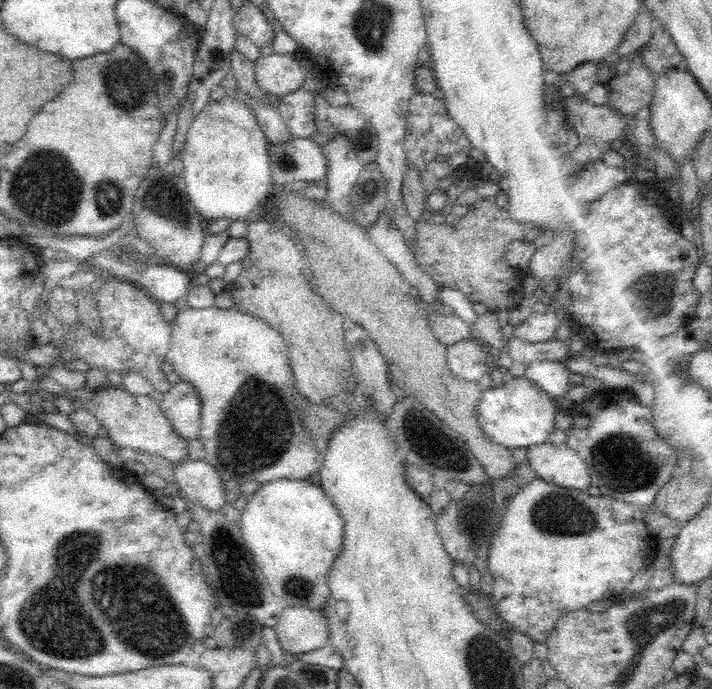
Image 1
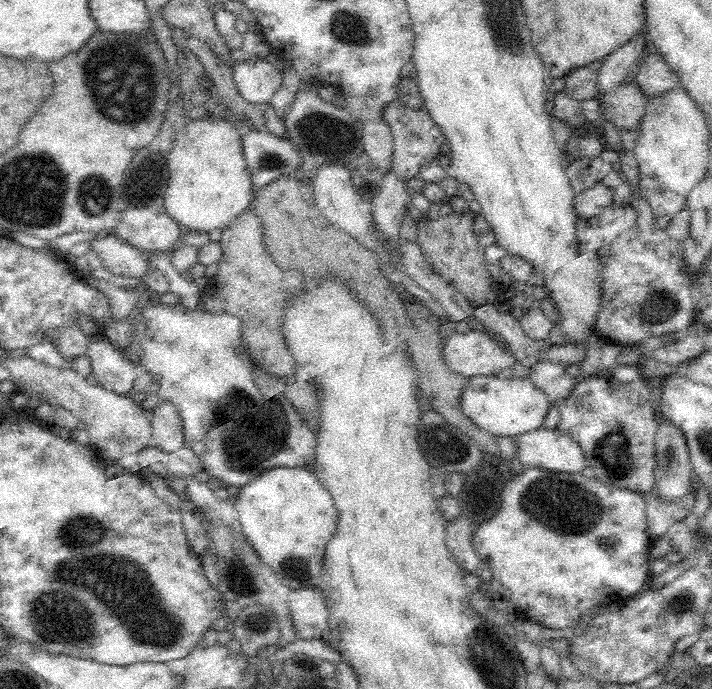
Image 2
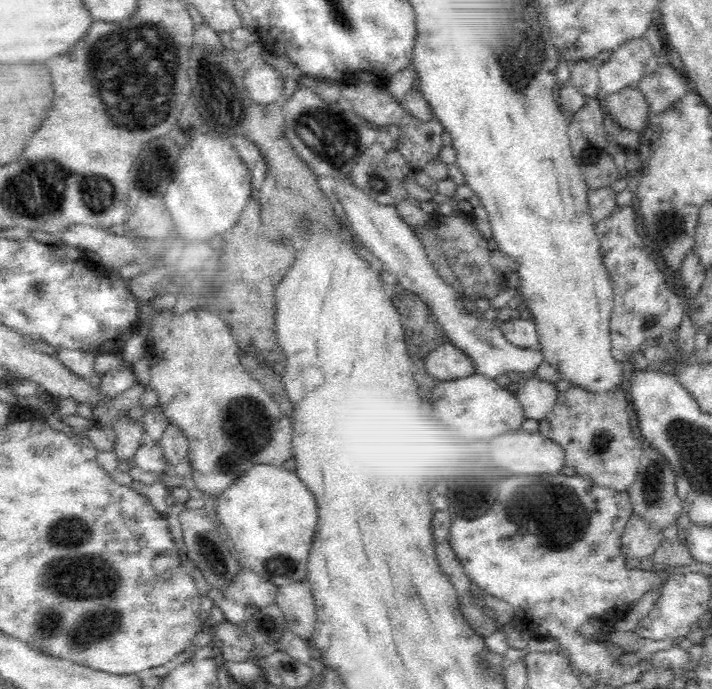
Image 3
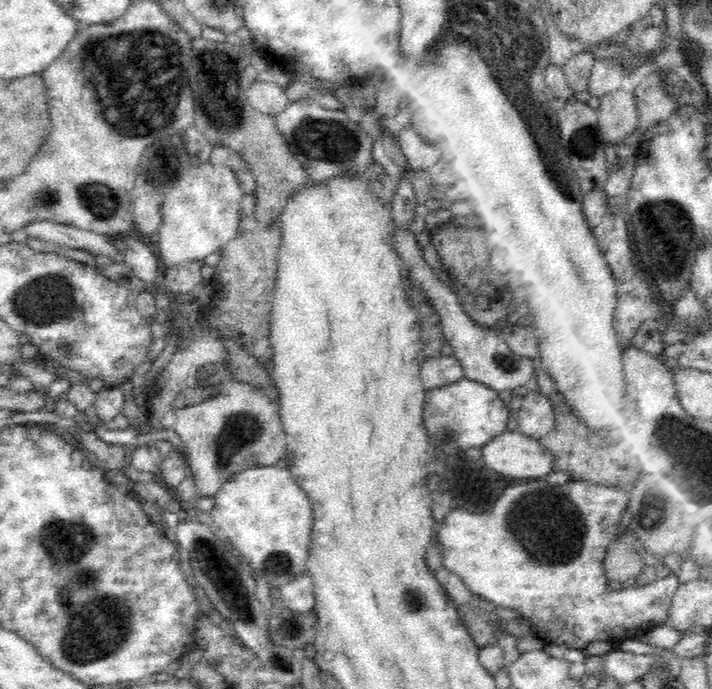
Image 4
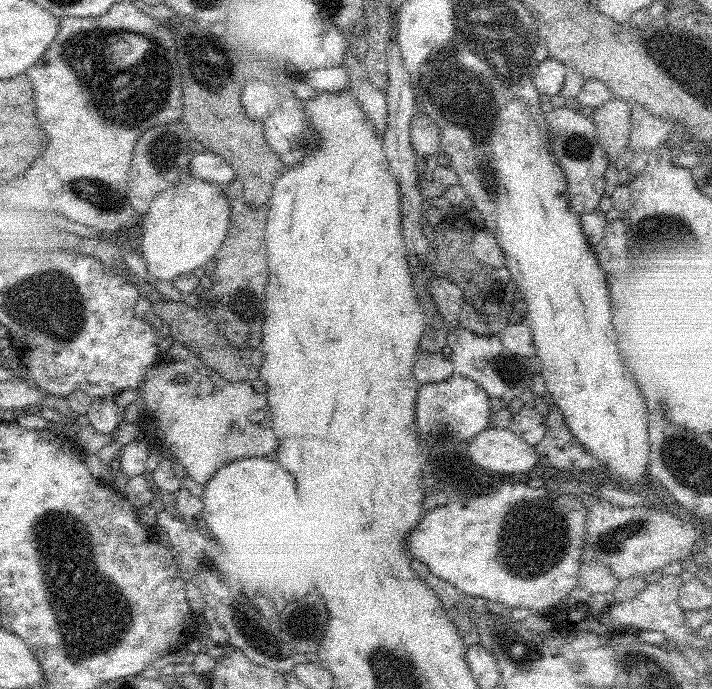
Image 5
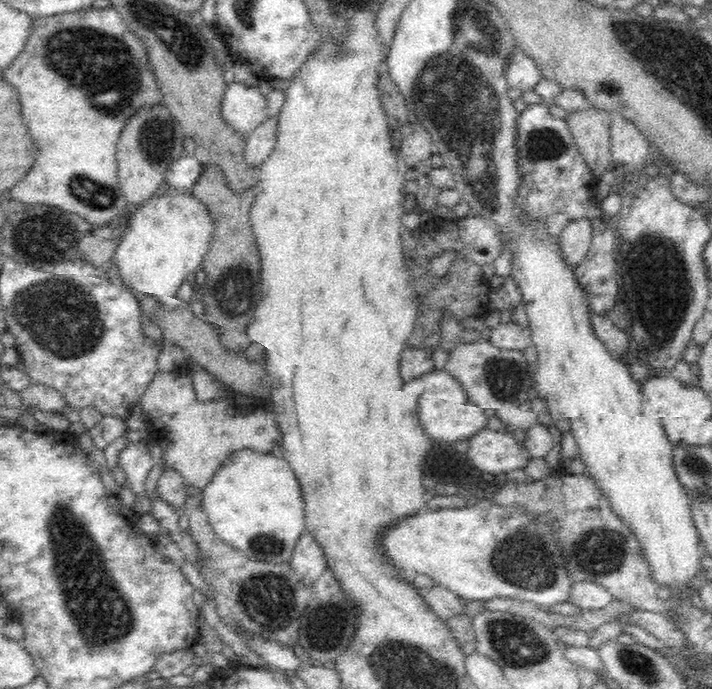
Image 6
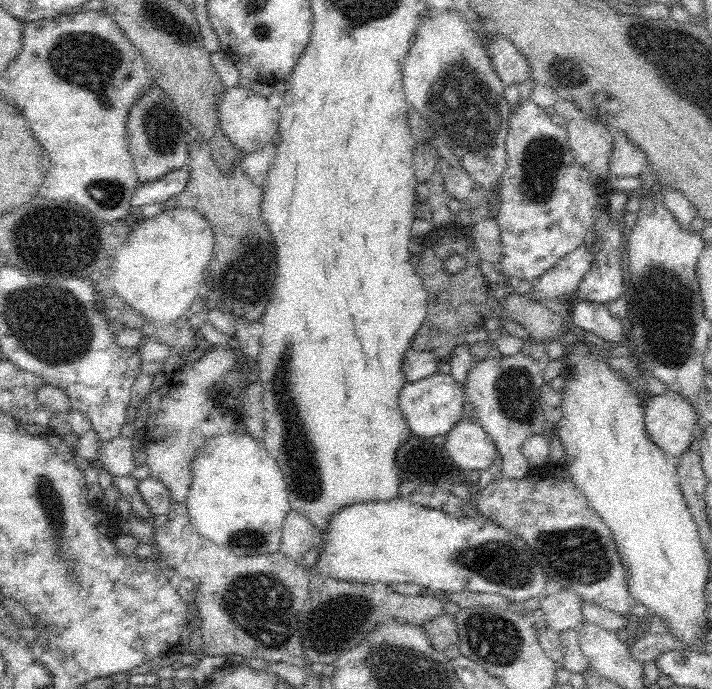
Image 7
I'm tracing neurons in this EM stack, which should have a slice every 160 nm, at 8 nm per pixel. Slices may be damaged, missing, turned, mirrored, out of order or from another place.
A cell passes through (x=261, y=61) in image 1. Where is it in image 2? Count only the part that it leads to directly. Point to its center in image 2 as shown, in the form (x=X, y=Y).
(x=258, y=81)

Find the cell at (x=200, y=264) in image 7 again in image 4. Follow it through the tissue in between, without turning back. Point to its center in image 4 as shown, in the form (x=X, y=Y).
(x=202, y=213)

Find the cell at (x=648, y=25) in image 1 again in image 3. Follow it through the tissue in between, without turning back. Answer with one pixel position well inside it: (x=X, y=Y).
(x=627, y=66)

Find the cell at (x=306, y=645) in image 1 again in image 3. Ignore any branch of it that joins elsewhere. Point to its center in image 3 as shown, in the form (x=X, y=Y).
(x=297, y=603)

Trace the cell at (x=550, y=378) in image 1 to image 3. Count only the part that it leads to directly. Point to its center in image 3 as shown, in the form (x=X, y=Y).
(x=538, y=397)

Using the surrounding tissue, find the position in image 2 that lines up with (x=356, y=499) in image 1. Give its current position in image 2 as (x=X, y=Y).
(x=362, y=489)

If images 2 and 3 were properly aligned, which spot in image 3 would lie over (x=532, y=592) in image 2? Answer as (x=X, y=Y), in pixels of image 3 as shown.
(x=523, y=596)

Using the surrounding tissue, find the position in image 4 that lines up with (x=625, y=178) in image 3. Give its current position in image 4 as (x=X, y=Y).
(x=621, y=173)

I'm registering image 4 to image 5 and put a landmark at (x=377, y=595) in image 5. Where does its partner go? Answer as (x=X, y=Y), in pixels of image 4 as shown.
(x=381, y=600)

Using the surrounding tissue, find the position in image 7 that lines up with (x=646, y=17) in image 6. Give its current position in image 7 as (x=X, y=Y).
(x=656, y=19)

